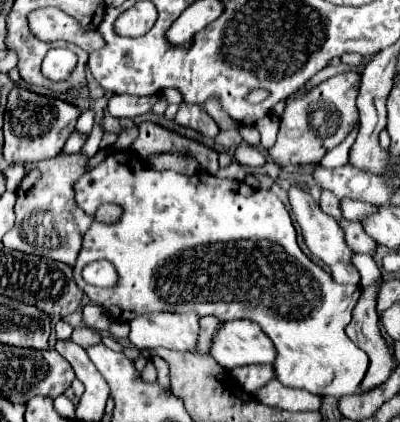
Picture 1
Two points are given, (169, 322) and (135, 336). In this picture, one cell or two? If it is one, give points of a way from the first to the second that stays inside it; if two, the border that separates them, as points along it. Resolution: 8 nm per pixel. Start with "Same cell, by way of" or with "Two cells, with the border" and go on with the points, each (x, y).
Same cell, by way of (154, 332)

